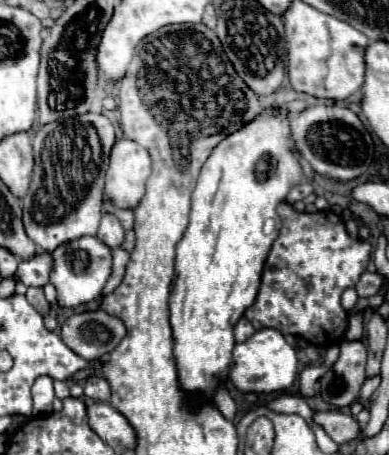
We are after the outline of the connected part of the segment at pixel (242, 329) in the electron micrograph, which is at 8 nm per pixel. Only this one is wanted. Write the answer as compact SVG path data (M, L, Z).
M241 317L239 323L235 325L235 341L237 341L237 343L239 343L239 341L245 341L247 337L251 337L251 333L255 333L253 325L251 325L245 317Z

